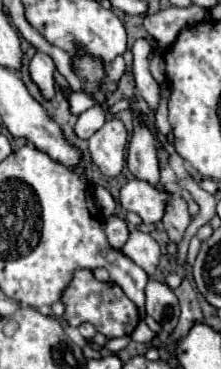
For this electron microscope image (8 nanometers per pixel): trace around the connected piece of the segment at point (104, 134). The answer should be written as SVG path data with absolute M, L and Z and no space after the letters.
M111 117L95 135L89 139L91 161L107 177L117 177L125 165L123 151L127 145L127 129L121 119Z

